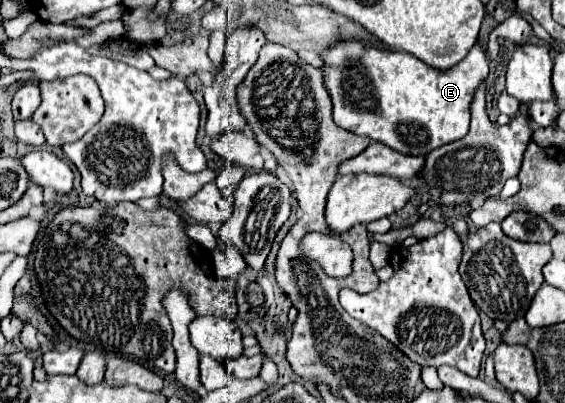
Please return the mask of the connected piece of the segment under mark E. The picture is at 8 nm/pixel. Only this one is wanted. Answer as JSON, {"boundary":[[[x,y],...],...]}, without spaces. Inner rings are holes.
{"boundary":[[[344,41],[336,43],[332,49],[328,49],[324,55],[324,73],[326,73],[326,87],[332,95],[334,105],[334,121],[342,125],[344,129],[372,137],[374,141],[380,141],[404,155],[426,155],[442,145],[454,143],[462,139],[468,133],[470,127],[470,105],[474,99],[474,93],[478,85],[488,75],[488,57],[476,43],[470,53],[456,63],[452,69],[438,71],[424,61],[412,57],[404,51],[380,51],[370,43],[358,43],[358,41]]]}

